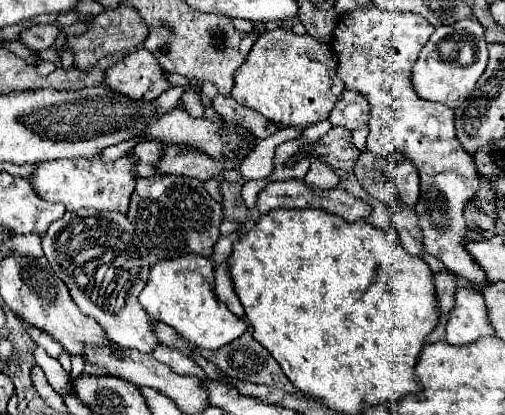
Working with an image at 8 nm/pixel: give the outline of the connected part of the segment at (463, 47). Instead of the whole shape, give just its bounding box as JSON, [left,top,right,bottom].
[412,19,488,109]

